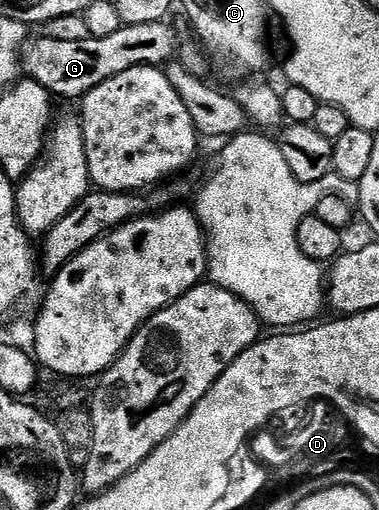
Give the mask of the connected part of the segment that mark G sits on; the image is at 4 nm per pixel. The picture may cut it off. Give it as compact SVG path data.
M165 21L139 23L138 25L122 24L115 35L88 37L79 43L66 43L64 39L51 39L44 35L28 42L23 53L23 73L28 80L37 81L53 94L54 98L84 98L99 83L107 83L123 71L140 65L164 66L174 60L178 51L179 36Z

